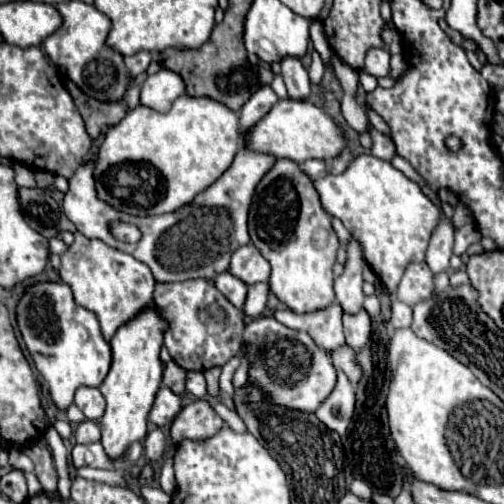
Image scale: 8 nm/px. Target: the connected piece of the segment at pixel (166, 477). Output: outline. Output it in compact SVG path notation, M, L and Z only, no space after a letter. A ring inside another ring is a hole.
M164 460L162 472L160 472L160 486L162 490L172 496L176 490L176 480L174 480L174 470L172 470L172 460Z

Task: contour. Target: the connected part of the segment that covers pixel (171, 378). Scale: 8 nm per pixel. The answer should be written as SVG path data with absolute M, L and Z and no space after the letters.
M168 362L164 368L164 386L168 386L172 392L182 394L186 388L186 370L182 370L176 362Z

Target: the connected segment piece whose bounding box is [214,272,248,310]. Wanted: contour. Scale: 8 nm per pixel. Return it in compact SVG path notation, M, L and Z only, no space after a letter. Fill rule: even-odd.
M222 272L216 276L214 280L216 288L236 306L236 308L244 308L244 302L246 302L246 294L248 294L248 286L246 282L242 282L240 278L234 278L234 274L230 272Z

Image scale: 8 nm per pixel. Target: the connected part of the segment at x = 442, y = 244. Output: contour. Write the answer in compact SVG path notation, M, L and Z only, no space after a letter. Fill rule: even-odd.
M442 216L442 224L434 230L428 252L426 252L426 264L430 266L432 274L450 270L452 246L454 246L454 228L450 226L450 220Z

